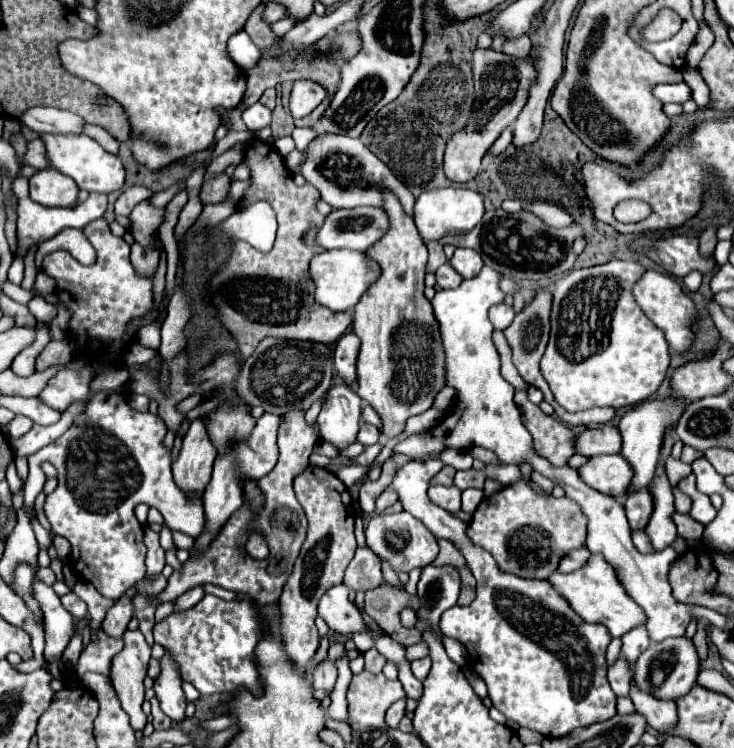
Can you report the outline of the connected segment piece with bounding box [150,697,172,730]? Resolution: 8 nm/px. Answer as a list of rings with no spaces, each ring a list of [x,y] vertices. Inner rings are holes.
[[[156,697],[150,699],[151,715],[153,716],[152,724],[155,730],[167,730],[172,726],[172,721],[161,710],[159,701]]]

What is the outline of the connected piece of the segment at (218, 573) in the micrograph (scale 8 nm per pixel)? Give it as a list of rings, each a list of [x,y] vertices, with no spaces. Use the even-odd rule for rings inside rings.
[[[289,409],[287,413],[281,415],[281,425],[277,431],[277,445],[279,445],[279,461],[273,467],[271,473],[267,473],[257,485],[261,487],[261,491],[265,493],[265,507],[261,513],[257,513],[253,517],[253,513],[247,509],[247,505],[243,505],[225,525],[225,529],[221,529],[221,533],[217,535],[217,539],[213,541],[213,545],[207,549],[207,553],[199,559],[189,559],[181,571],[173,571],[173,575],[167,581],[167,587],[157,593],[157,595],[135,595],[131,599],[133,603],[133,611],[141,611],[145,607],[149,607],[151,603],[167,603],[173,601],[175,597],[183,595],[185,591],[203,585],[203,583],[213,583],[219,585],[223,589],[235,591],[235,593],[249,593],[249,597],[253,597],[257,603],[267,605],[267,603],[275,603],[281,595],[281,585],[287,581],[289,577],[289,569],[293,569],[293,561],[297,559],[297,553],[301,549],[301,541],[305,539],[305,529],[307,529],[307,521],[305,521],[305,513],[299,505],[299,501],[295,499],[293,493],[293,477],[297,473],[301,473],[301,469],[305,469],[305,465],[309,463],[309,455],[311,449],[315,445],[315,441],[321,439],[321,431],[319,425],[313,423],[309,425],[305,421],[305,409]],[[259,529],[271,549],[271,555],[263,561],[251,559],[243,545],[247,541],[247,535]]]

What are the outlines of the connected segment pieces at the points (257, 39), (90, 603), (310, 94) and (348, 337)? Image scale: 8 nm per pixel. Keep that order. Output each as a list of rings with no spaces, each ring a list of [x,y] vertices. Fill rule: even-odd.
[[[261,3],[261,5],[251,13],[251,17],[247,19],[247,23],[245,23],[245,27],[243,27],[243,29],[247,31],[247,35],[253,39],[253,43],[255,43],[259,49],[267,49],[267,47],[273,45],[273,41],[277,39],[277,37],[271,33],[269,25],[267,25],[265,21],[261,21],[263,9],[265,9],[265,5]]]
[[[77,581],[75,587],[73,587],[73,593],[77,597],[81,597],[87,607],[89,607],[89,615],[91,615],[91,641],[97,643],[97,631],[99,631],[99,626],[101,621],[105,619],[107,615],[107,609],[111,609],[111,605],[117,601],[117,599],[107,599],[103,597],[91,583],[87,581]]]
[[[295,81],[291,91],[291,115],[301,119],[325,99],[325,89],[313,81]]]
[[[345,333],[337,339],[335,343],[335,353],[333,361],[337,367],[337,377],[343,379],[345,383],[355,383],[355,363],[357,363],[357,353],[359,353],[359,337],[355,333]]]

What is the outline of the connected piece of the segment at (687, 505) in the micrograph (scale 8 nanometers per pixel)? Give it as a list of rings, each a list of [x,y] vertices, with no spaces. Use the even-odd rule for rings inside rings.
[[[673,487],[673,495],[675,495],[675,509],[679,513],[689,513],[691,509],[691,499],[685,497],[685,493],[679,491],[679,487]]]

